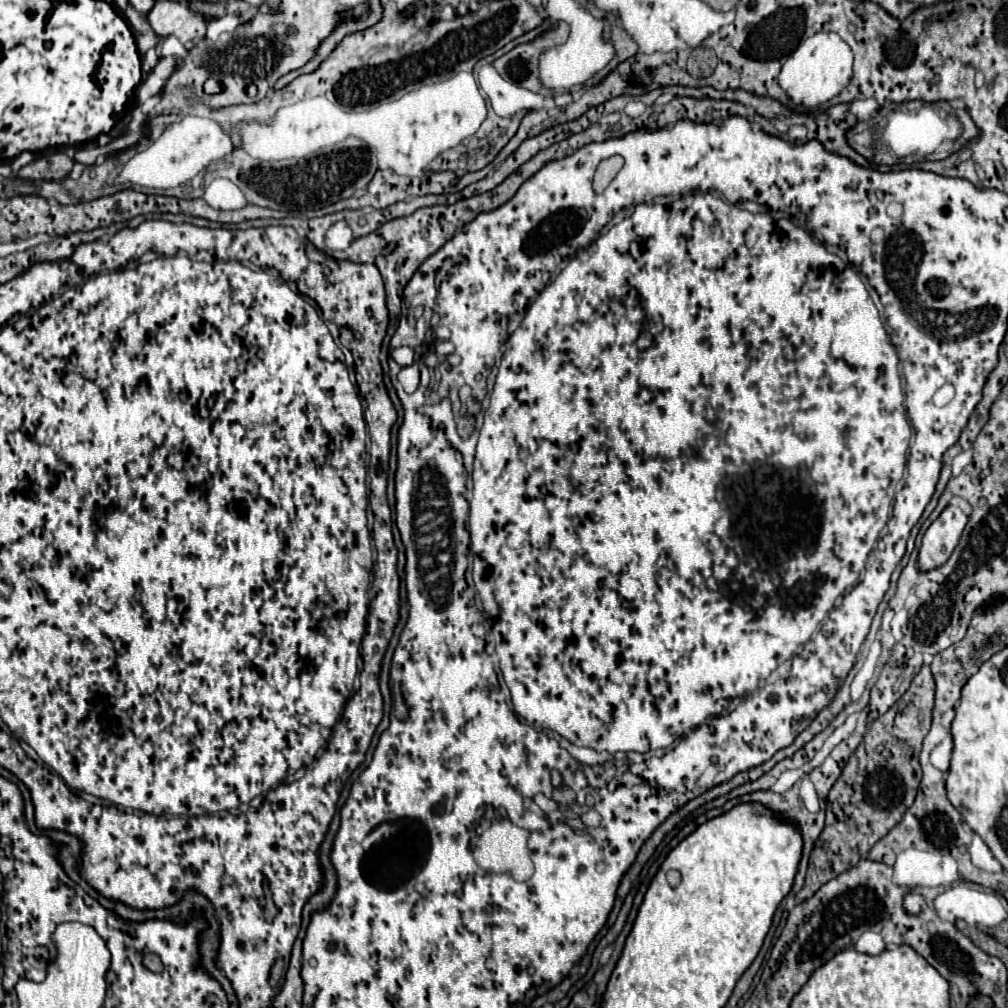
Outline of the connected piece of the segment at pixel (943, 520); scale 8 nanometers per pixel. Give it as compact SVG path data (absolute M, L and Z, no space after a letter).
M947 506L927 528L919 550L919 568L923 572L947 562L947 558L959 544L959 536L967 526L967 520L969 514L965 514L959 506Z

